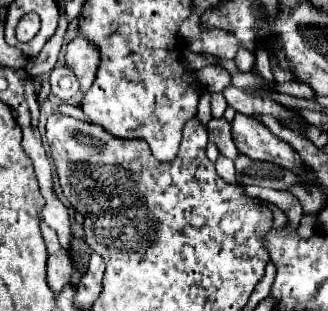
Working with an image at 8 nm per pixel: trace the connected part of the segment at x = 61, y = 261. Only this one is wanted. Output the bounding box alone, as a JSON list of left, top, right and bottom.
[40,220,74,294]

